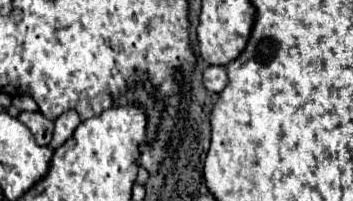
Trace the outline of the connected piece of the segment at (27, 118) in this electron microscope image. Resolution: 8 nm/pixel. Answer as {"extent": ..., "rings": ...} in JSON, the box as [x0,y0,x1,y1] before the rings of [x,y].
{"extent":[19,111,53,145],"rings":[[[23,111],[19,115],[19,121],[29,127],[29,131],[35,137],[35,143],[49,145],[53,137],[53,121],[47,119],[41,111]]]}

